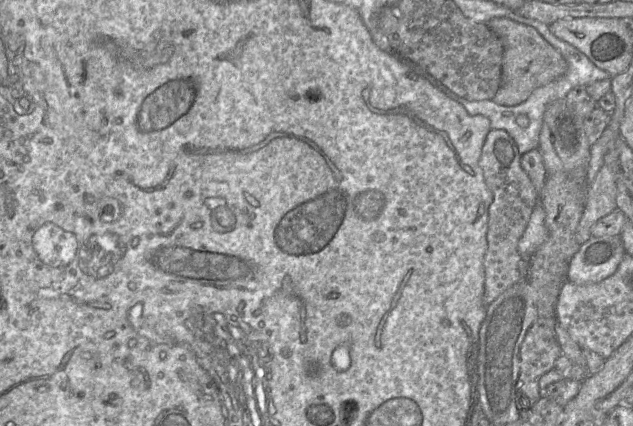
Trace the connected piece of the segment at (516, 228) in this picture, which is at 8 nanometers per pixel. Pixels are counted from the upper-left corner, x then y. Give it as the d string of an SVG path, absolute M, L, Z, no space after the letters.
M491 129L484 141L479 166L485 183L493 195L489 207L487 251L484 256L484 294L487 306L501 293L522 280L525 259L518 252L518 243L529 222L539 195L521 166L521 154L513 138L501 129Z

